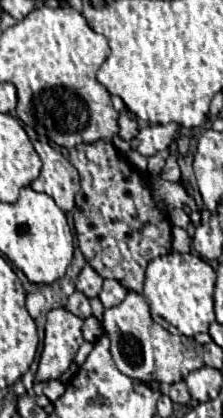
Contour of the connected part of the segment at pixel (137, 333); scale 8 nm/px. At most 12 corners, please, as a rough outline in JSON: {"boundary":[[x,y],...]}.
{"boundary":[[141,294],[105,310],[115,366],[175,384],[203,366],[203,346],[155,324]]}

